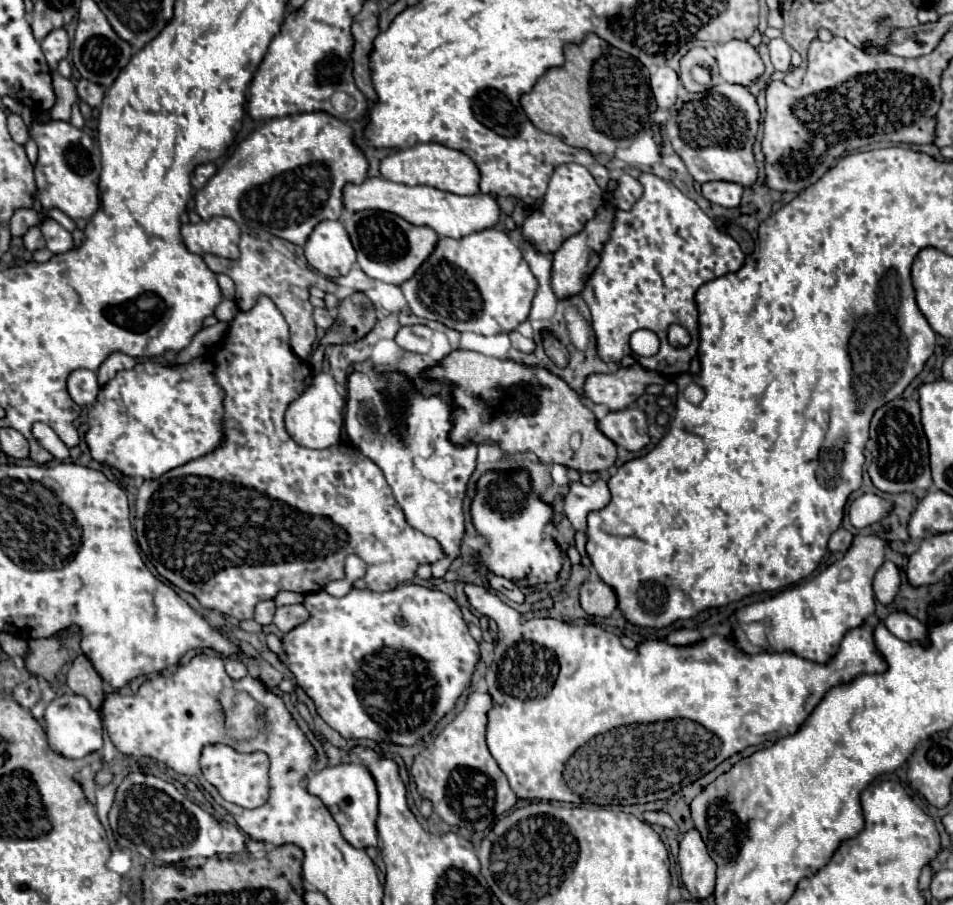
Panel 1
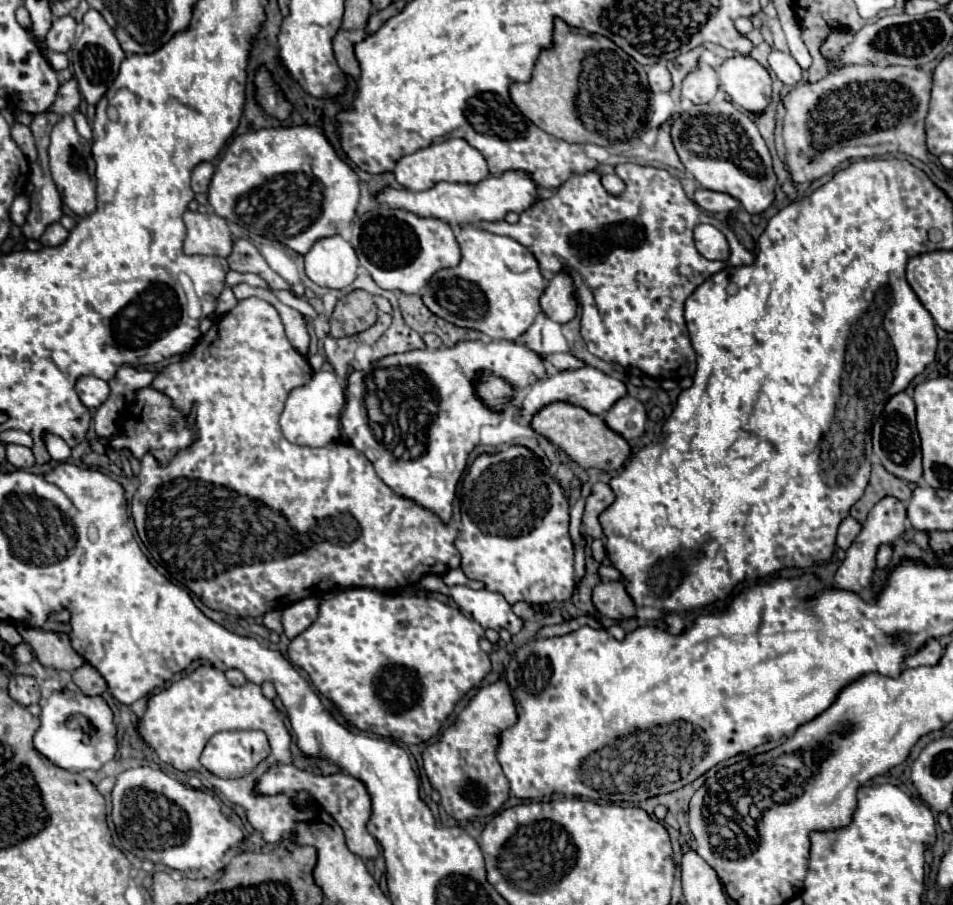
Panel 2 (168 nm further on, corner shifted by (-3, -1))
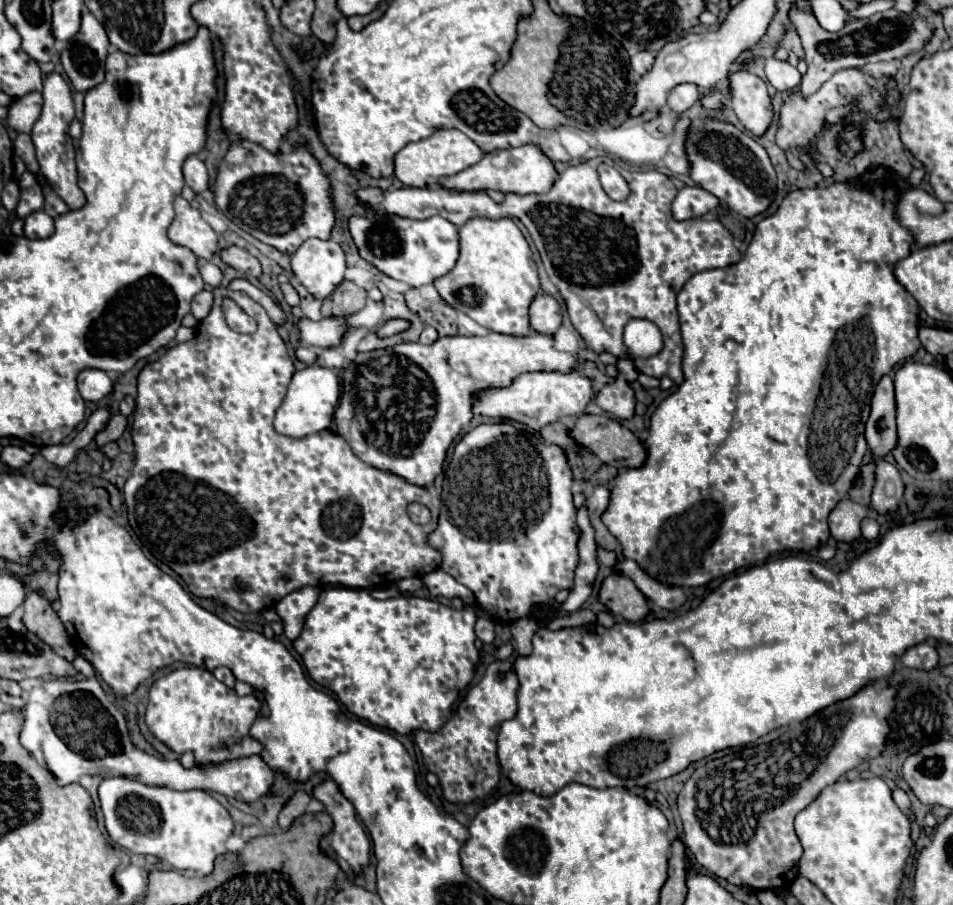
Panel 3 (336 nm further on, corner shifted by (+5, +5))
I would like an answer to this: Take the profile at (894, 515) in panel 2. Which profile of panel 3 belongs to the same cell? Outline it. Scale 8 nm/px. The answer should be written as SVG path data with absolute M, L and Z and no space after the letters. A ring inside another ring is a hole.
M876 460L876 484L872 490L870 510L878 514L890 514L898 510L900 498L904 498L904 482L900 472L888 460Z

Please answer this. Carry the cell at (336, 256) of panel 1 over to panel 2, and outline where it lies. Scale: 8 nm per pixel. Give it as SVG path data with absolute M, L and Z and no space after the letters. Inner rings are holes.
M342 236L318 240L304 256L306 276L324 288L342 290L356 280L358 256Z

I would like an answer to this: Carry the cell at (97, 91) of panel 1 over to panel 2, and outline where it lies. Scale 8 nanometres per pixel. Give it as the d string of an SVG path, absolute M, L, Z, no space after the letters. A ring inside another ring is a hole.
M72 78L68 82L64 82L58 88L56 100L50 104L48 112L56 112L56 114L74 114L76 108L80 104L80 90L78 90L78 82Z

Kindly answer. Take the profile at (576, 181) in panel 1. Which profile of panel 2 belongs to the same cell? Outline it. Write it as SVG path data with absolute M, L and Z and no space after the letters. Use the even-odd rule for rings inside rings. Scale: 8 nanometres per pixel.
M618 164L616 166L616 174L626 182L626 190L620 194L620 196L612 196L606 192L606 188L602 186L600 182L600 174L596 172L586 172L586 174L576 174L572 178L568 178L560 190L556 190L556 194L552 198L546 198L546 200L538 200L532 208L528 208L526 212L520 214L520 220L516 224L508 224L506 220L498 220L498 222L480 222L480 228L492 232L492 234L502 234L502 236L510 236L514 240L518 240L520 244L528 246L534 256L538 258L540 266L544 270L550 270L550 272L564 272L564 270L570 270L570 276L574 280L574 290L576 290L576 298L580 300L582 304L582 320L580 320L580 332L582 332L582 338L588 346L588 350L602 358L604 362L616 362L620 366L634 366L634 368L640 368L644 374L648 374L650 378L654 380L682 380L686 376L692 376L694 370L696 370L696 354L694 354L694 348L690 344L690 338L688 338L688 330L686 330L686 322L684 322L684 300L698 288L698 284L702 284L706 278L710 278L712 274L720 272L722 268L726 268L728 264L734 264L734 266L748 266L750 262L754 262L754 256L736 240L734 232L724 226L722 222L718 222L714 216L708 216L706 212L702 212L684 192L682 184L678 178L670 176L666 170L662 168L652 168L652 166L638 166L638 164ZM698 224L712 224L716 226L728 240L730 244L730 258L728 260L706 260L694 246L694 238L692 238L692 232Z

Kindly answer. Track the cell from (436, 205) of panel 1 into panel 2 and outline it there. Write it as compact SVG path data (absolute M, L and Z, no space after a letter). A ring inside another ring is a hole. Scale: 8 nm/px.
M506 170L500 176L488 176L478 184L460 184L460 182L438 182L434 188L424 192L410 192L410 190L394 190L386 188L378 194L378 202L390 208L410 210L418 216L426 218L440 218L448 224L454 222L494 222L502 220L506 212L524 212L538 200L538 184L526 174L526 170Z

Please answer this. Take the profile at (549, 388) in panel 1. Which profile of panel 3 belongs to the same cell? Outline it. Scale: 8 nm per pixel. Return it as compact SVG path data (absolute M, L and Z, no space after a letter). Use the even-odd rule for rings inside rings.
M582 414L576 420L576 426L570 428L570 438L576 442L576 446L590 450L596 454L604 464L614 466L614 468L638 468L646 460L646 450L644 444L620 422L608 416L594 416L594 414Z

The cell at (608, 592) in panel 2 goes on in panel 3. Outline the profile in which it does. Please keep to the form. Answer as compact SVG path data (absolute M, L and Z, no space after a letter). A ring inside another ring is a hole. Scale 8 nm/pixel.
M618 572L604 578L598 598L606 610L622 616L628 622L638 622L648 614L648 602L642 592L634 588L634 582L628 576L622 576Z

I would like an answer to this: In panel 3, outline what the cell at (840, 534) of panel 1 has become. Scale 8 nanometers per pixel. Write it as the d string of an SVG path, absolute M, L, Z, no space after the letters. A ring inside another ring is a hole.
M844 498L838 502L838 506L828 516L830 534L836 542L852 542L860 536L860 524L862 520L870 516L868 506L860 506L852 502L850 498Z

